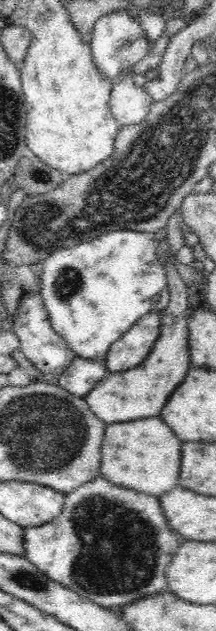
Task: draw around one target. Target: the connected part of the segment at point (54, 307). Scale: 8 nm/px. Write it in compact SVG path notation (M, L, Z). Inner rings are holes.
M119 230L71 249L55 251L43 261L41 288L37 290L42 297L43 307L47 309L51 326L67 341L76 356L103 361L111 345L153 308L150 302L153 296L168 286L164 264L157 256L157 247L149 233Z

